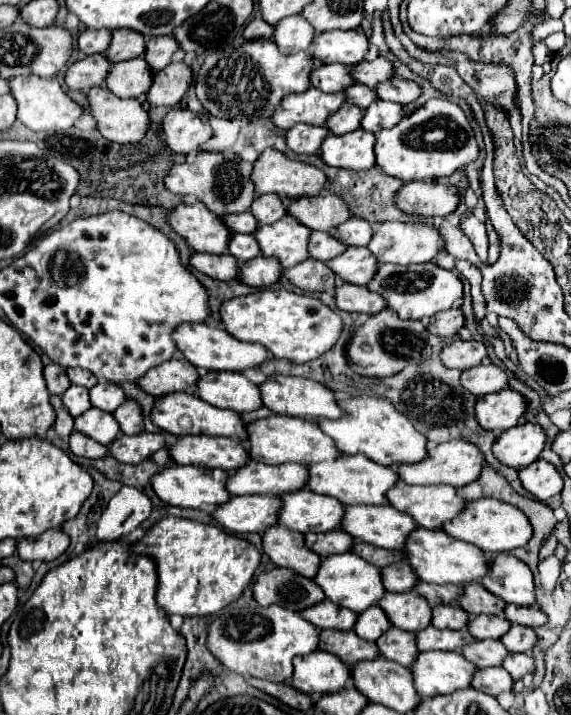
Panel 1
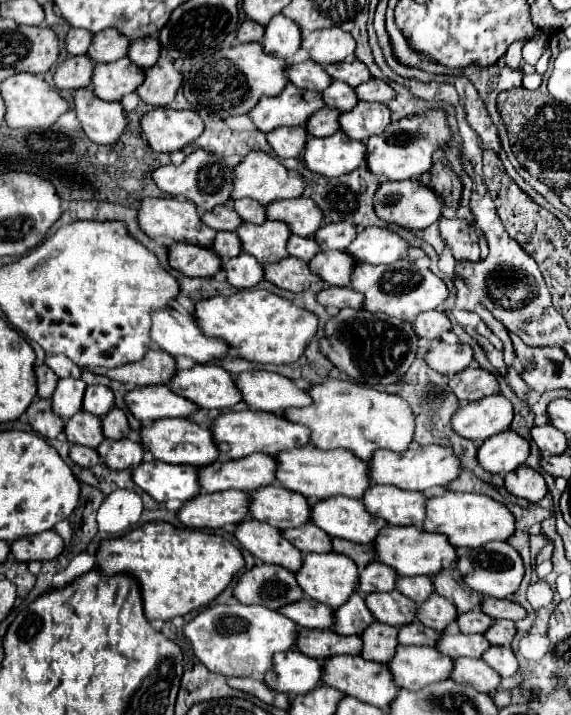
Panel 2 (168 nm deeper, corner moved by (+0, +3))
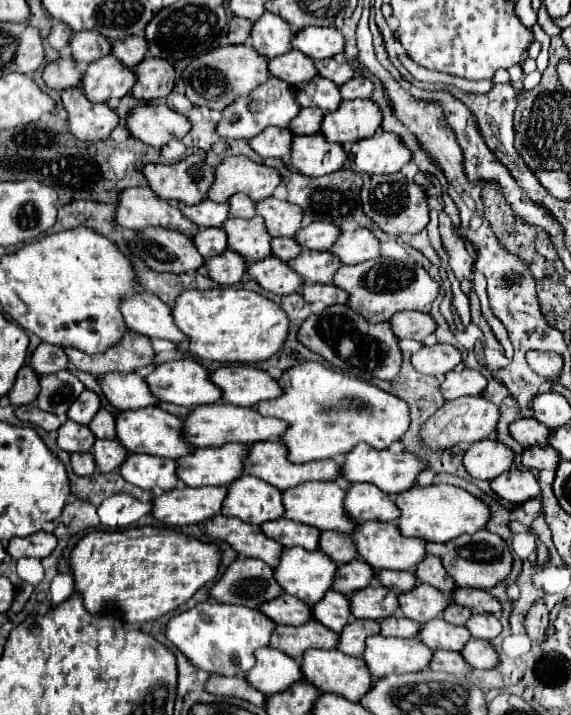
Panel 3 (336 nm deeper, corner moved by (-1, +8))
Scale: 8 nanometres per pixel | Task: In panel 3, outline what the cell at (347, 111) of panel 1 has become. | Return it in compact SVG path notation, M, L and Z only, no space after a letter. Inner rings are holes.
M301 108L301 114L289 124L293 134L317 134L321 130L325 112L321 108Z

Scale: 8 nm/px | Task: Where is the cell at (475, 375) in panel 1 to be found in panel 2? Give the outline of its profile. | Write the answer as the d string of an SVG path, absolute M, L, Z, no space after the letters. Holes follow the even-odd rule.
M466 367L464 371L450 377L450 389L458 401L476 401L498 393L498 381L492 373L480 367Z

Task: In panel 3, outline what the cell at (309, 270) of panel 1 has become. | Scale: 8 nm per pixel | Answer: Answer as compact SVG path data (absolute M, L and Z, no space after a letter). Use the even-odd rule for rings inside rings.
M269 256L261 262L255 262L247 270L265 290L275 294L293 294L303 286L303 278L281 258Z

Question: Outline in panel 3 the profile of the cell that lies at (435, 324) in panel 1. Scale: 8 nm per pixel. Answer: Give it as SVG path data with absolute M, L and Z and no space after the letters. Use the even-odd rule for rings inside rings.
M401 312L391 318L393 330L397 330L399 338L413 338L423 340L425 336L433 334L437 328L437 322L431 314L425 312Z

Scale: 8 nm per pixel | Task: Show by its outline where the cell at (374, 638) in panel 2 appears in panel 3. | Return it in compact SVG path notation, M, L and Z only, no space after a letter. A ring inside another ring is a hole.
M355 620L345 626L341 632L341 642L337 650L349 654L349 656L363 656L365 652L365 640L373 634L381 634L381 626L377 620Z

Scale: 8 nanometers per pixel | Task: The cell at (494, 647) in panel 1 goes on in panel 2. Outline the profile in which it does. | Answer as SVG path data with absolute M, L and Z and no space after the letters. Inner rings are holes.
M442 631L440 639L436 643L436 649L440 653L448 655L450 659L456 659L456 657L474 657L474 659L480 659L482 653L488 647L490 645L484 639L484 635L464 635L464 633L450 635L448 631Z

